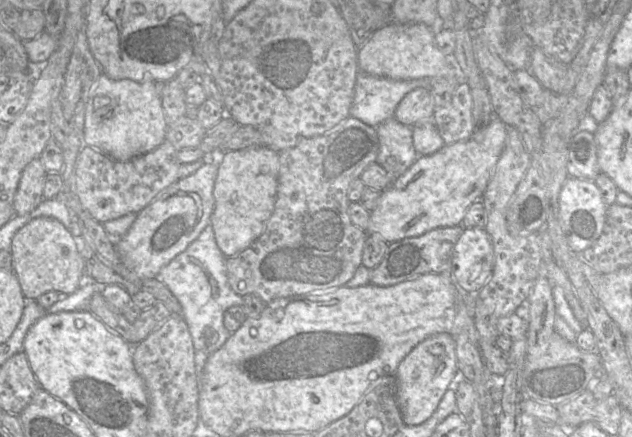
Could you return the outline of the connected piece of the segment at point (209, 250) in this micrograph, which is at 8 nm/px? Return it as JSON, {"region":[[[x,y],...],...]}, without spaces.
{"region":[[[209,224],[185,251],[160,270],[157,277],[181,305],[182,317],[192,336],[199,382],[207,359],[224,345],[231,334],[224,326],[224,312],[229,307],[244,304],[244,297],[235,293],[228,282],[226,262],[227,257],[219,249]]]}

